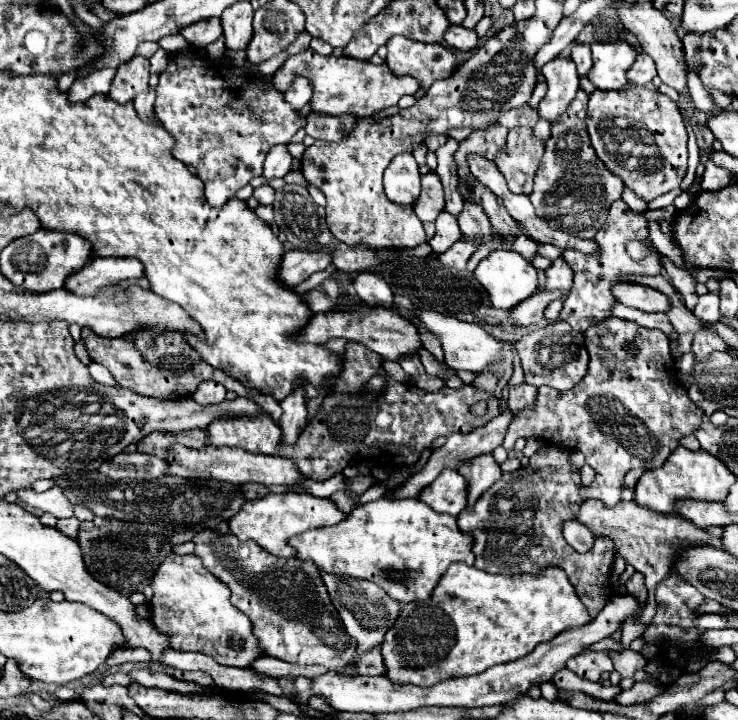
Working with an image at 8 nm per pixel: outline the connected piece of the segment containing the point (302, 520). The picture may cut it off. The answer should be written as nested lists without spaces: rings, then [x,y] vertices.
[[[282,492],[282,494],[268,494],[264,498],[250,500],[240,508],[240,512],[230,520],[230,532],[238,540],[254,540],[264,550],[272,552],[280,558],[294,558],[296,550],[288,544],[288,540],[296,534],[302,534],[312,528],[334,526],[340,520],[346,520],[346,514],[336,508],[336,504],[328,498],[316,498],[306,492]]]

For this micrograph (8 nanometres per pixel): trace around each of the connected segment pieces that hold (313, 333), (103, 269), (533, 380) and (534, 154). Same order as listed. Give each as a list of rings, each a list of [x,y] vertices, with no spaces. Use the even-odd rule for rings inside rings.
[[[360,308],[354,314],[346,314],[338,310],[314,314],[308,322],[308,328],[304,328],[296,340],[310,344],[326,344],[330,338],[346,338],[352,342],[360,342],[386,360],[400,360],[402,356],[416,354],[416,350],[422,348],[420,332],[416,330],[416,326],[402,320],[400,316],[394,316],[394,312],[386,308]]]
[[[92,258],[86,268],[70,276],[66,288],[78,296],[92,296],[98,288],[118,284],[122,280],[140,280],[144,276],[144,264],[134,258]]]
[[[564,320],[548,324],[544,328],[526,334],[516,342],[516,350],[520,356],[520,364],[524,370],[524,380],[532,386],[552,386],[560,392],[574,388],[588,370],[588,352],[584,348],[584,336],[574,332],[572,326]]]
[[[514,128],[508,132],[506,146],[496,154],[494,164],[504,174],[508,188],[514,194],[530,194],[542,154],[544,140],[536,138],[532,128]]]

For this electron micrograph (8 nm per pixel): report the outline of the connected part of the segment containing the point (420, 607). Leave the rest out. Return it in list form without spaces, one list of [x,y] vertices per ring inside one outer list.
[[[452,564],[432,598],[404,604],[396,624],[384,636],[386,676],[404,684],[432,686],[446,678],[480,674],[496,664],[520,660],[562,630],[590,620],[562,568],[550,566],[540,576],[496,576],[468,564]]]

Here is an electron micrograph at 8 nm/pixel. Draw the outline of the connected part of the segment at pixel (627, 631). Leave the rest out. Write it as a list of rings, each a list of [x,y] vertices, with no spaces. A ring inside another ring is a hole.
[[[582,500],[578,510],[574,512],[576,520],[588,526],[596,536],[606,536],[614,542],[616,554],[622,556],[628,564],[632,564],[638,572],[644,574],[646,587],[648,589],[648,599],[642,612],[636,617],[630,617],[622,624],[622,643],[631,643],[637,637],[641,637],[648,624],[650,624],[657,609],[655,590],[656,584],[664,580],[666,574],[670,574],[670,568],[674,564],[674,556],[692,544],[712,544],[720,546],[720,540],[710,536],[706,530],[696,528],[694,524],[688,524],[680,520],[674,514],[662,514],[662,512],[652,512],[650,508],[644,508],[636,504],[634,500],[626,502],[620,500],[616,506],[606,506],[602,500]]]

